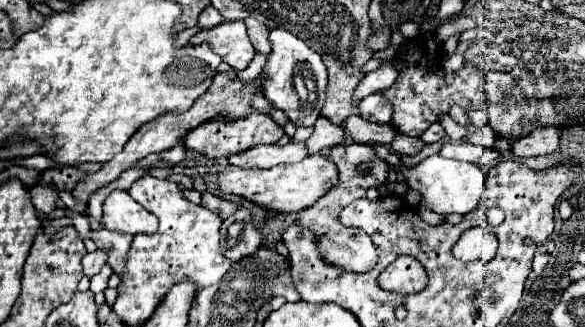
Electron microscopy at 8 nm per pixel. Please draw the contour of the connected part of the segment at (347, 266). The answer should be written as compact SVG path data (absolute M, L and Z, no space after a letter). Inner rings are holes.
M337 144L333 146L327 154L325 154L335 166L337 166L337 172L339 172L339 184L335 188L331 188L325 196L321 196L313 206L301 210L297 214L297 224L311 230L315 236L317 236L317 248L321 252L321 258L327 262L327 264L333 264L333 266L339 266L343 270L349 270L349 272L367 272L371 268L375 268L377 264L377 248L373 244L373 240L367 236L367 232L363 232L361 228L347 228L339 222L339 212L349 206L353 200L357 198L365 198L365 192L369 188L377 188L379 184L383 184L389 176L389 166L385 160L381 160L377 154L375 154L375 148L371 144ZM359 160L371 160L371 176L359 176L355 174L355 168L359 164Z

